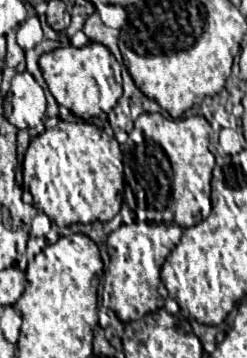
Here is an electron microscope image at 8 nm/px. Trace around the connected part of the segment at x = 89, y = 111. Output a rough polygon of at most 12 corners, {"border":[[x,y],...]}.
{"border":[[102,43],[44,53],[54,99],[84,121],[122,97]]}

